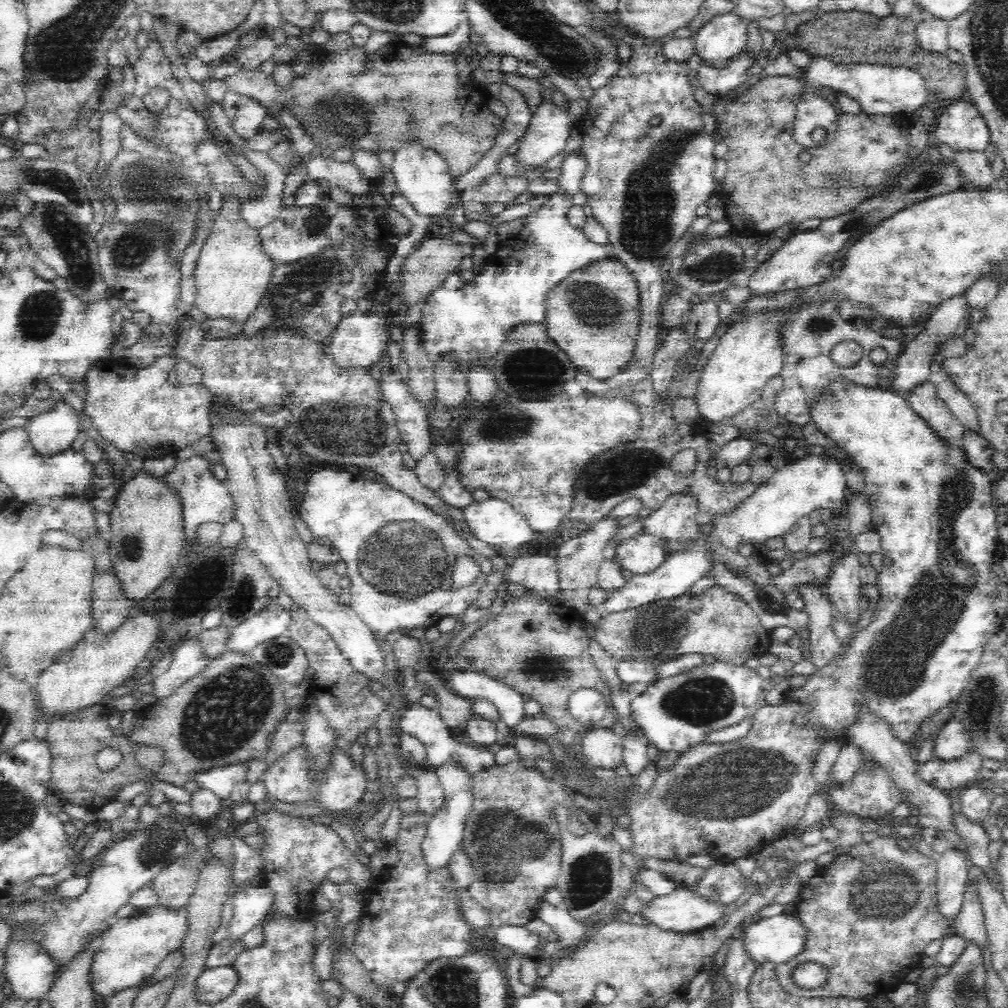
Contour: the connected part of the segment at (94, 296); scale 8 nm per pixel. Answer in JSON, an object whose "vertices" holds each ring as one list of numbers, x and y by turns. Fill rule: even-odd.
{"vertices":[[40,202,33,204,25,211,29,219,24,219,20,224,20,231,26,235,30,248,34,249,40,259,46,265,52,267,57,277,66,279,67,291,74,295,84,306,94,304,100,300,108,300,111,290,108,283,104,281,98,260,98,243,90,234,88,228,76,226,76,214,66,214,65,206,52,204,51,202]]}

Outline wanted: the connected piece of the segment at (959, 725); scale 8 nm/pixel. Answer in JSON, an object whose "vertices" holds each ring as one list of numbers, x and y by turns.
{"vertices":[[950,719,934,740,934,758,941,760,954,760,966,754,971,747,972,733,960,719]]}

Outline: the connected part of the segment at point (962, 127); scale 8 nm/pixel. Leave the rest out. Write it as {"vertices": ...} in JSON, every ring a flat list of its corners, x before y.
{"vertices":[[960,99,956,104,951,104,946,107,946,110,941,113,937,121,936,129,933,135,936,137,936,142,950,146,950,150,954,152,982,152,990,146,990,132,985,122,982,113,978,111,976,105,970,103,970,99]]}

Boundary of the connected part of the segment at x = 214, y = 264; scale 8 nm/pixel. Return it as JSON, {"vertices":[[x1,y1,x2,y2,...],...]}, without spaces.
{"vertices":[[236,193,223,196,220,212,214,216,214,224,195,264,194,308,208,317,228,319,242,325,262,300,275,266,264,254,257,230,240,216,241,207]]}

